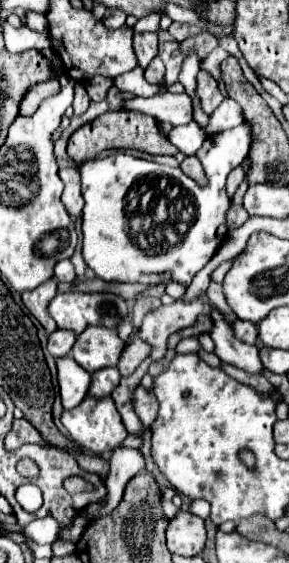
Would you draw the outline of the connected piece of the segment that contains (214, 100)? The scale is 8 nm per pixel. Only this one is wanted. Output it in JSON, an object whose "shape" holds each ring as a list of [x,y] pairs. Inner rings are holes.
{"shape":[[[200,71],[198,73],[198,95],[200,95],[200,101],[202,101],[202,109],[204,113],[212,113],[220,103],[222,103],[222,93],[218,91],[216,87],[216,81],[206,73],[206,71]]]}

